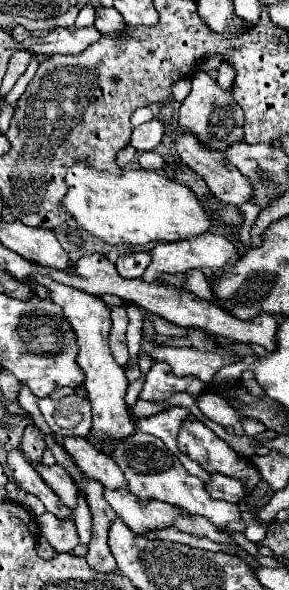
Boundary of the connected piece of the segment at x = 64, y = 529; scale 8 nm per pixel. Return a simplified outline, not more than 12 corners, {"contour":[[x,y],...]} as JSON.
{"contour":[[46,511],[36,517],[40,535],[56,553],[78,545],[72,519],[60,523]]}

